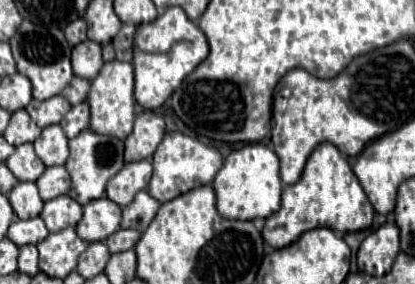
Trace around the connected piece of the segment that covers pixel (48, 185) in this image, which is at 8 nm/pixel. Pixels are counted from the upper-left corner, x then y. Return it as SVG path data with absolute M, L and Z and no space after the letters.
M49 166L35 184L39 186L41 198L47 202L47 200L67 194L71 188L71 178L65 166Z

